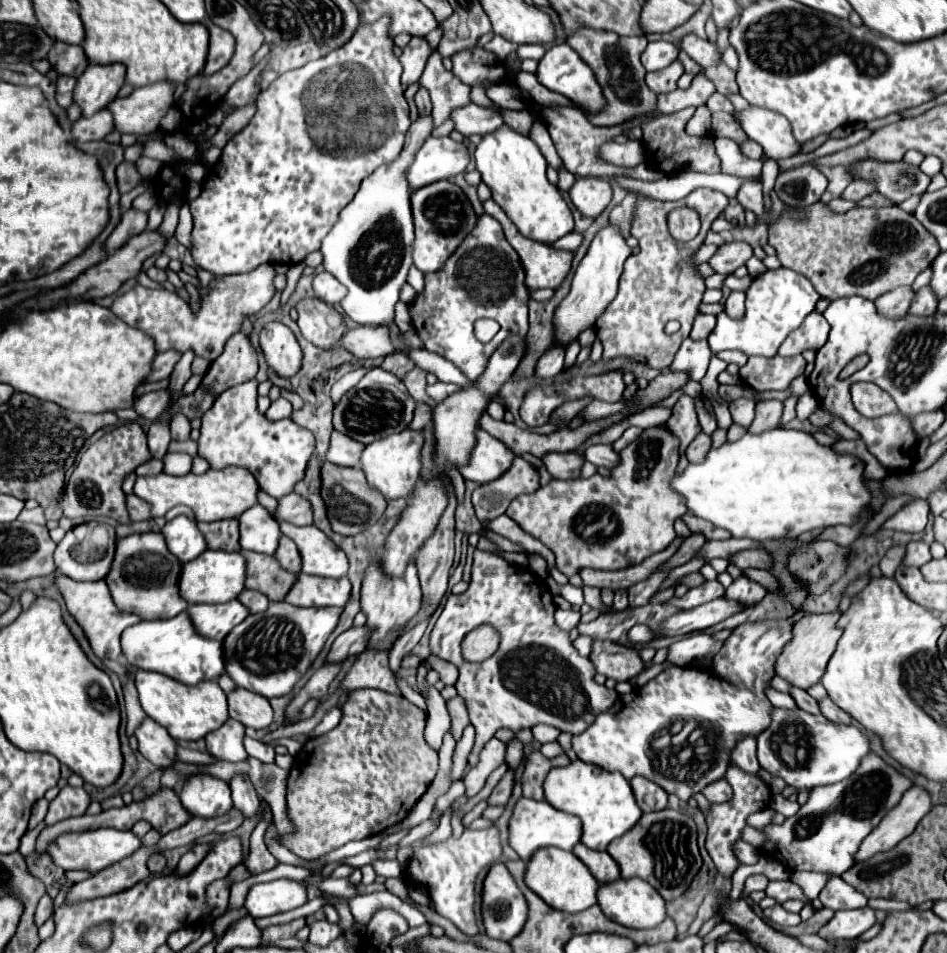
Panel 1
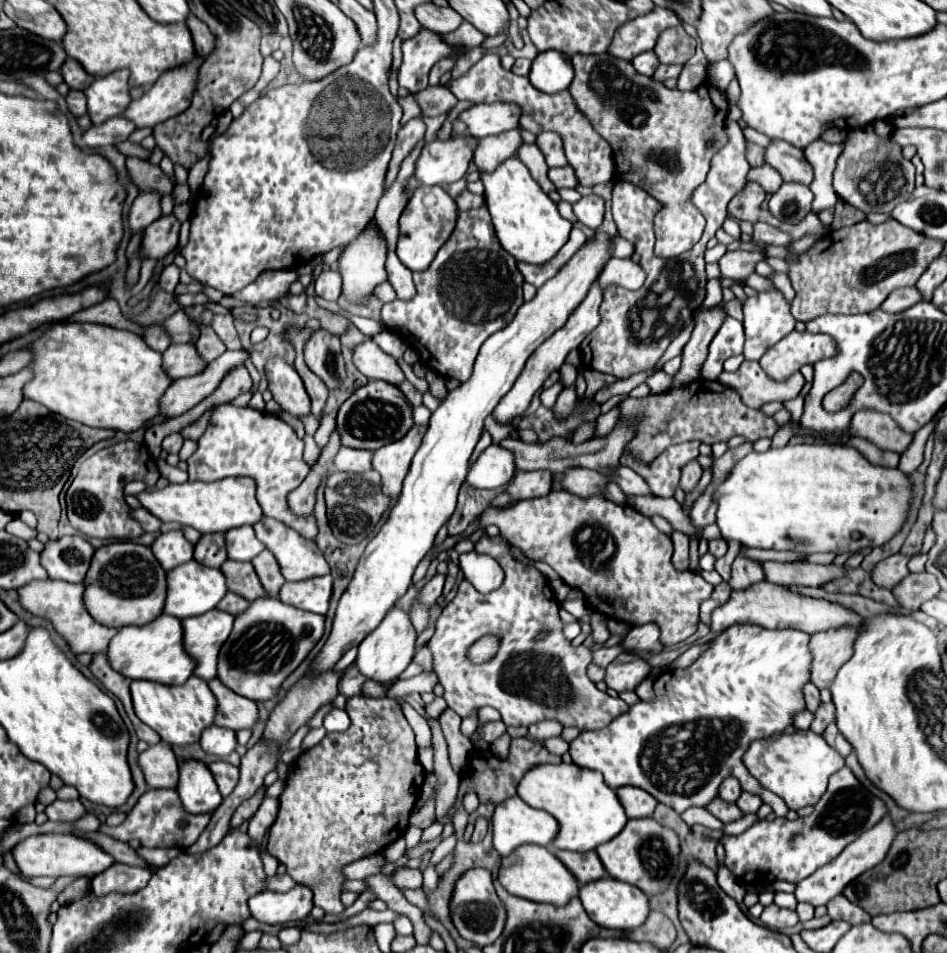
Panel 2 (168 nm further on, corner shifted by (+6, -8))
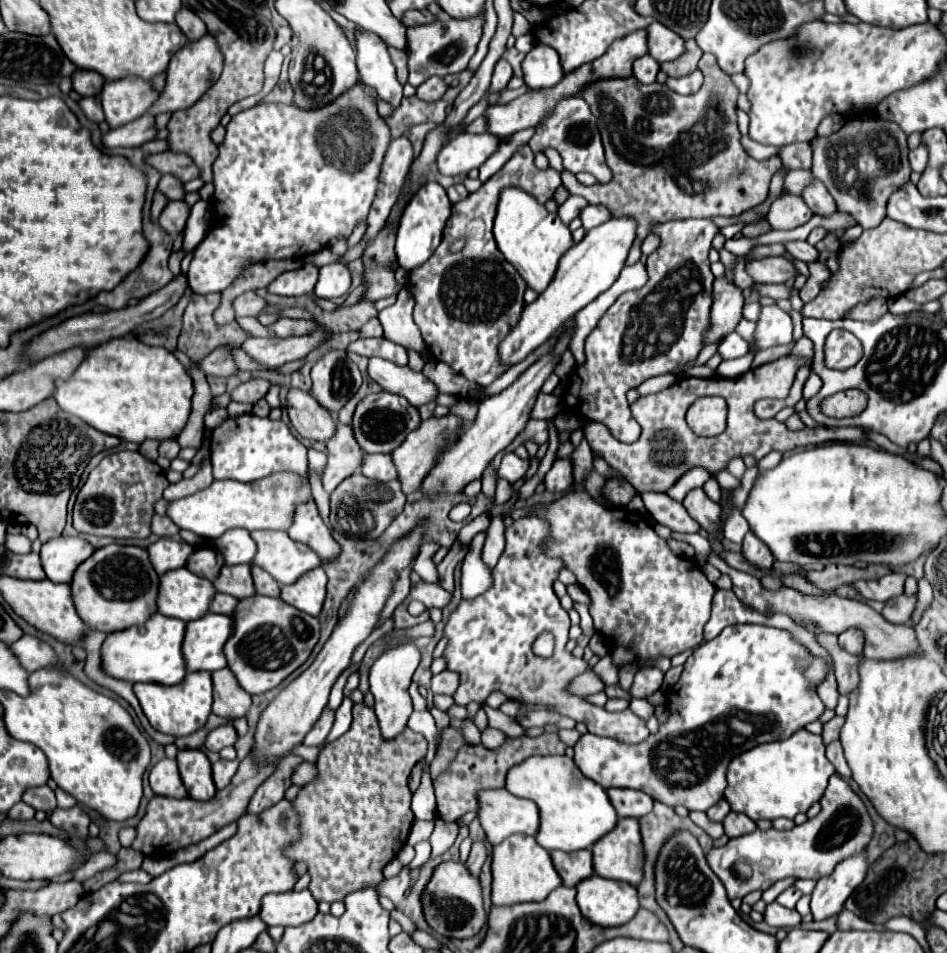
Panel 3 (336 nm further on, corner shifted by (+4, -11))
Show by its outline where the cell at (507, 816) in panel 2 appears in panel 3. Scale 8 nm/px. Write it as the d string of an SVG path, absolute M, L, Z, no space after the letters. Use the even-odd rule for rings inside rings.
M506 789L480 791L478 819L492 845L498 845L514 833L538 833L538 807L534 801L516 797Z

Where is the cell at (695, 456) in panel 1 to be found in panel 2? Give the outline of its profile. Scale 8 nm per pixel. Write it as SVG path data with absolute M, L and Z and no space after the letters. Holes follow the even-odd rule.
M690 460L684 468L682 468L682 478L680 478L680 486L684 492L692 490L696 486L696 482L702 476L702 466L698 464L698 460Z

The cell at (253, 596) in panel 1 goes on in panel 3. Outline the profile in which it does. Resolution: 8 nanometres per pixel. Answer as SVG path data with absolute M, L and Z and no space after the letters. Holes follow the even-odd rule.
M216 593L214 595L214 603L210 603L210 613L222 613L222 615L232 615L234 607L236 607L236 599L226 595L226 593Z

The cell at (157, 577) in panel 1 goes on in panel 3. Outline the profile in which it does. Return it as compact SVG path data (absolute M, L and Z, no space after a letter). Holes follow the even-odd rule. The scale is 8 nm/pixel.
M106 545L96 549L90 559L86 559L70 583L70 593L74 607L86 627L112 633L132 625L144 623L152 613L156 613L158 595L158 575L148 559L148 551L142 547Z

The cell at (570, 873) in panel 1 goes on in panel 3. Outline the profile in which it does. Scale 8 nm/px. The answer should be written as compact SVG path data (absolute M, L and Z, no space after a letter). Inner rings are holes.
M510 835L510 839L492 847L492 905L542 901L558 885L562 885L562 879L556 875L550 853L540 847L534 837Z

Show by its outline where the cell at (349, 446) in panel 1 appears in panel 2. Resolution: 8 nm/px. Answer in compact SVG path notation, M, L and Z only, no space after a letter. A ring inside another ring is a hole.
M342 446L334 458L334 468L340 472L366 472L370 468L372 452L368 450L354 450Z

